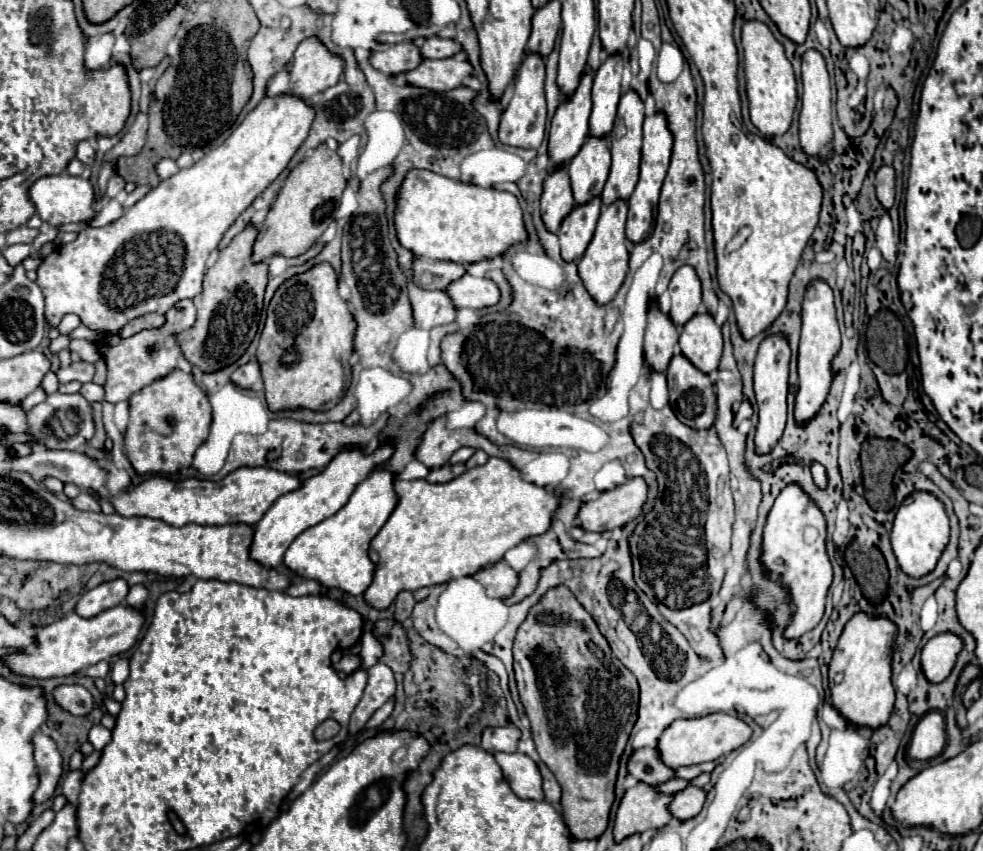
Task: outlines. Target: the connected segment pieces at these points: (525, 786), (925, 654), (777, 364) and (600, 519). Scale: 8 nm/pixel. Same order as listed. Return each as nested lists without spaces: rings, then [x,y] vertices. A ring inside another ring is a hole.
[[[496,753],[494,755],[498,765],[504,771],[506,781],[510,783],[512,791],[522,799],[534,799],[542,801],[542,775],[540,767],[534,759],[530,759],[524,753]]]
[[[940,633],[932,637],[922,649],[922,669],[928,681],[944,681],[950,675],[962,649],[964,641],[956,633]]]
[[[784,333],[766,335],[760,343],[754,361],[754,391],[758,401],[758,427],[756,427],[756,451],[768,453],[782,437],[786,425],[786,395],[788,395],[788,369],[790,369],[790,343]]]
[[[634,477],[628,483],[602,493],[600,499],[584,503],[578,519],[582,521],[582,529],[604,533],[636,519],[642,513],[646,499],[648,483],[642,477]]]

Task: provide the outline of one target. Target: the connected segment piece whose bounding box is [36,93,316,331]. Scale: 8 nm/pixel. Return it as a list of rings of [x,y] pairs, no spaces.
[[[280,93],[280,95],[274,95],[274,97],[264,97],[248,115],[246,119],[234,129],[234,133],[216,149],[212,149],[210,153],[206,153],[198,163],[194,163],[192,167],[188,169],[180,169],[176,175],[160,181],[160,185],[156,189],[150,189],[146,193],[146,197],[142,197],[136,205],[132,205],[120,219],[116,219],[114,223],[106,225],[106,227],[98,227],[98,229],[84,229],[80,231],[78,239],[72,241],[72,243],[66,243],[66,245],[60,245],[56,247],[44,261],[42,265],[38,267],[38,287],[42,289],[44,297],[46,297],[46,319],[50,321],[52,327],[58,327],[60,319],[66,315],[66,313],[76,313],[82,323],[86,327],[96,327],[98,331],[120,331],[130,319],[142,315],[142,313],[150,313],[150,311],[156,311],[160,315],[164,315],[164,311],[168,311],[168,307],[172,307],[176,301],[180,299],[192,299],[194,295],[198,295],[202,291],[202,277],[204,277],[204,263],[210,255],[212,249],[218,247],[218,243],[222,241],[224,233],[228,231],[228,227],[240,217],[240,213],[244,209],[250,207],[250,203],[286,169],[288,161],[292,159],[292,155],[296,153],[296,149],[304,143],[304,139],[308,137],[310,133],[310,127],[312,127],[312,119],[314,119],[316,111],[314,107],[306,101],[306,99],[300,99],[298,95],[292,95],[292,93]]]

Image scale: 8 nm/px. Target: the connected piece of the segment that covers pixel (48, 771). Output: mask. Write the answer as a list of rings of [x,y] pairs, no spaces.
[[[38,731],[32,739],[34,759],[40,771],[40,785],[34,793],[34,803],[42,803],[54,795],[54,789],[62,775],[62,755],[52,737]]]

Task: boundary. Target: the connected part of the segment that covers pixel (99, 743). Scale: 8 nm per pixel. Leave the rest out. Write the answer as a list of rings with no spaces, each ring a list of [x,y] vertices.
[[[94,725],[94,727],[90,729],[88,741],[94,745],[96,751],[102,751],[102,749],[110,743],[110,739],[112,739],[112,731],[110,731],[110,729],[106,729],[106,727],[102,727],[102,725]]]

